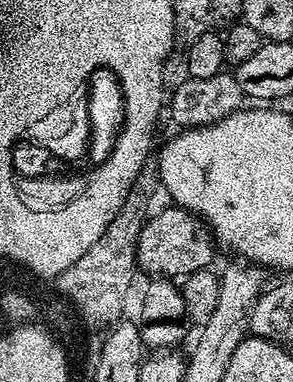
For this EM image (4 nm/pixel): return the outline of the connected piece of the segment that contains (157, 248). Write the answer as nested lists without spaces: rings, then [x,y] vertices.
[[[169,207],[153,214],[139,233],[137,268],[154,279],[185,279],[201,269],[210,269],[215,242],[205,224],[186,209]]]

